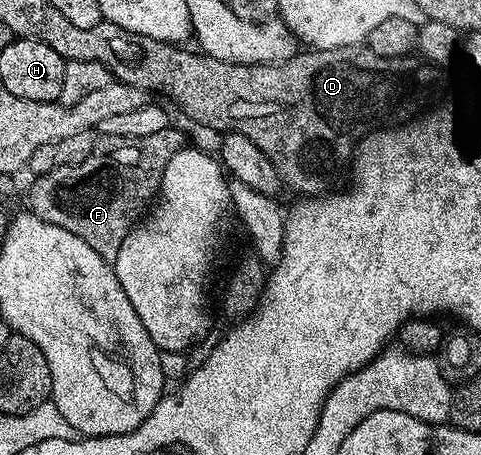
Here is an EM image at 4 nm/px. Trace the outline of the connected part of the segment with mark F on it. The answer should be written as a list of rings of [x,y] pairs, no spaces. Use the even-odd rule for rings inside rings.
[[[177,125],[159,129],[159,133],[151,133],[151,137],[110,142],[110,147],[105,147],[102,151],[101,148],[94,150],[93,154],[87,157],[87,161],[79,161],[79,165],[55,169],[46,175],[36,176],[27,188],[28,210],[51,225],[59,225],[75,233],[75,237],[87,241],[87,245],[91,245],[91,249],[95,249],[99,257],[112,261],[116,259],[119,245],[123,245],[127,233],[137,226],[143,212],[150,206],[149,195],[156,196],[160,192],[163,169],[167,169],[167,161],[171,161],[171,157],[179,153],[186,143],[184,133]]]

